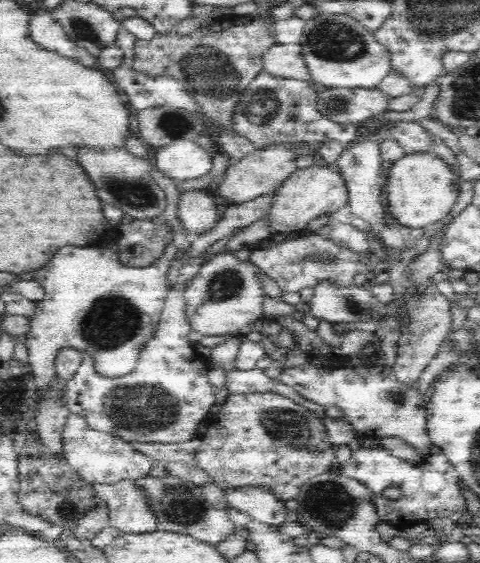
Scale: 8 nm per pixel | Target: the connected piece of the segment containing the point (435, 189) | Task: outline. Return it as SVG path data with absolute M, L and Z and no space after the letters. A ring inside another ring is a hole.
M409 154L409 156L401 158L399 162L395 162L389 170L387 188L383 188L383 192L387 192L387 210L389 210L387 216L391 216L397 226L403 226L403 228L409 228L409 230L427 230L435 222L445 218L451 212L451 208L457 204L459 186L461 184L453 176L453 172L437 156L433 156L433 154Z

